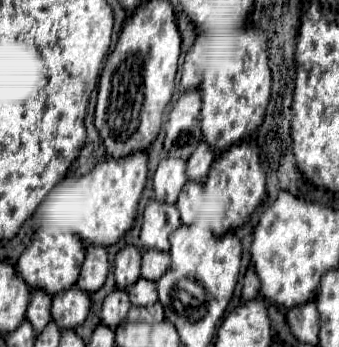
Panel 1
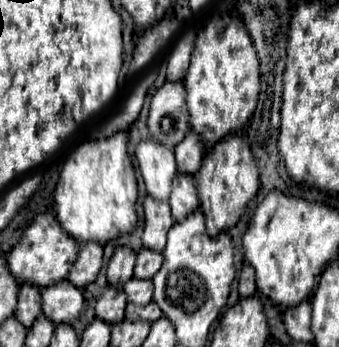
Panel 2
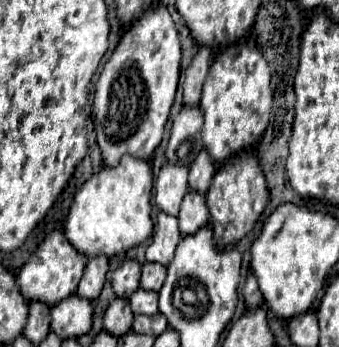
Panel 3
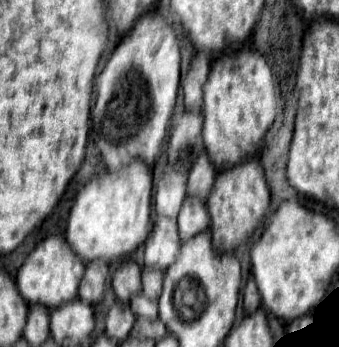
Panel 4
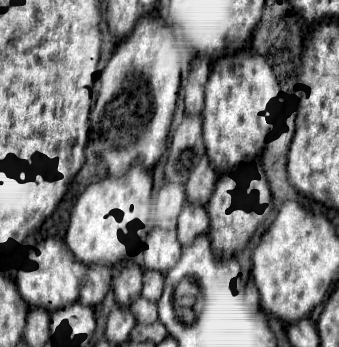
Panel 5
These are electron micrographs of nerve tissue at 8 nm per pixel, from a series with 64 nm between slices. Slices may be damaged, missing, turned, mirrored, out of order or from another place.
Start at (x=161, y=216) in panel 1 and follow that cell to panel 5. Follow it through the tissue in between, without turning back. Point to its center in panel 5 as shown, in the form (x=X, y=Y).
(x=163, y=251)

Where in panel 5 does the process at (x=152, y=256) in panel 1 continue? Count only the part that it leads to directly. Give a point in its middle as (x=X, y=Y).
(x=155, y=282)

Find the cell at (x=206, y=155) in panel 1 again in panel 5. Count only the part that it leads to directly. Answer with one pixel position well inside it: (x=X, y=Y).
(x=199, y=188)

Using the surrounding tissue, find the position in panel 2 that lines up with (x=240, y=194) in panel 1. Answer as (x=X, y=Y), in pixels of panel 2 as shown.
(x=232, y=185)

